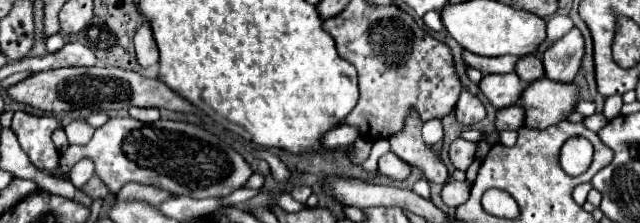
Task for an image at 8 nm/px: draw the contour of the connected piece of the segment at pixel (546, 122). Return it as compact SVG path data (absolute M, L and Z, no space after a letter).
M541 77L527 85L519 97L519 105L525 109L523 127L527 129L547 129L573 113L577 103L577 87L547 81Z

